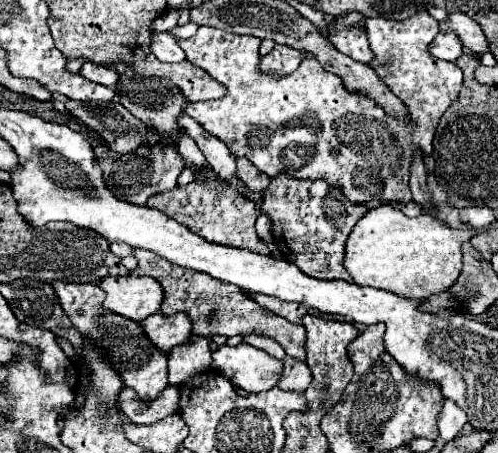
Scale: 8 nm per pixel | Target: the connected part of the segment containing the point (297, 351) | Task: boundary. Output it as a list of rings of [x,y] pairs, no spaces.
[[[133,249],[133,255],[139,261],[137,269],[131,269],[131,275],[151,275],[153,279],[157,279],[163,287],[163,305],[159,307],[159,313],[163,315],[175,315],[175,313],[187,313],[189,319],[193,321],[193,335],[199,337],[213,337],[213,335],[249,335],[249,333],[257,333],[257,335],[265,335],[275,339],[287,355],[297,357],[297,359],[305,359],[305,327],[303,325],[295,325],[279,315],[275,315],[273,311],[261,307],[259,303],[255,303],[243,289],[229,285],[229,283],[221,283],[205,273],[197,273],[193,269],[185,269],[185,267],[177,267],[169,261],[165,261],[163,257],[149,257],[149,251],[143,249]]]

